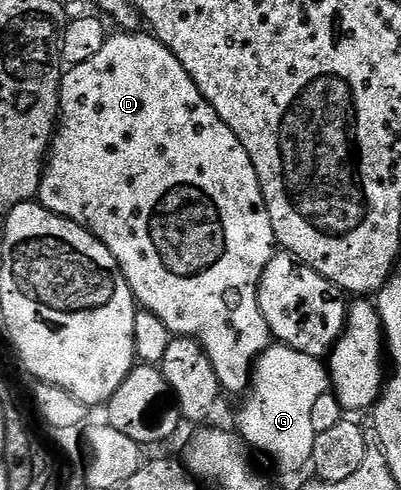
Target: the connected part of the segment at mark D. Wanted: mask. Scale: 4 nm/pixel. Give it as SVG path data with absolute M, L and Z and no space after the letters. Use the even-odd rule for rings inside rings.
M122 30L117 34L119 36L107 35L104 46L100 46L98 53L93 58L88 58L88 62L80 62L65 69L62 77L60 119L50 145L42 184L38 187L37 203L52 214L76 222L81 228L88 229L100 242L104 242L104 246L112 250L135 301L145 311L156 314L156 318L160 318L160 322L164 322L164 326L168 326L175 337L189 336L205 350L223 393L245 393L250 386L255 360L272 343L268 322L264 322L260 314L258 287L260 278L276 251L272 218L268 218L264 194L260 190L252 158L248 158L248 150L244 150L240 138L232 134L220 114L216 114L204 94L200 94L188 70L180 66L177 58L155 36L142 30Z

